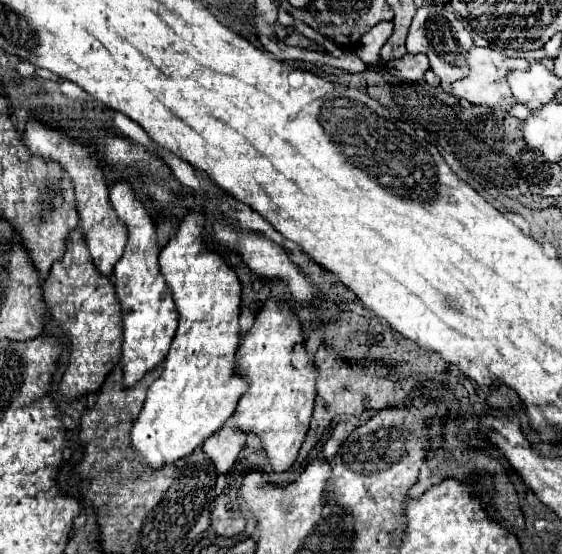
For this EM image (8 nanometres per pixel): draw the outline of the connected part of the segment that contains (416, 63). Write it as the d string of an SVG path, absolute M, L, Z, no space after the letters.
M416 53L416 55L404 55L400 59L392 59L386 63L386 71L394 77L400 77L404 81L416 81L416 79L422 79L424 71L430 69L428 65L428 57L424 53Z

